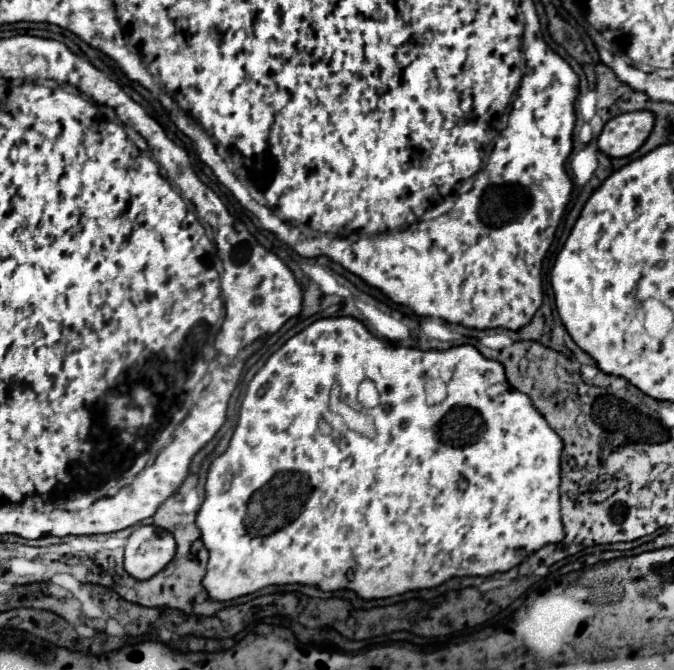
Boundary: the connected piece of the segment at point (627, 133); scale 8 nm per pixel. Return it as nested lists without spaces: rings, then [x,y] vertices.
[[[628,112],[612,118],[598,136],[598,148],[610,158],[624,158],[636,152],[654,126],[650,112]]]

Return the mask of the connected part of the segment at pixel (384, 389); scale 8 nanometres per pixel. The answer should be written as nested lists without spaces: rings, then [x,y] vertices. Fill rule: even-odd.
[[[350,316],[316,320],[304,332],[290,338],[278,352],[274,352],[264,364],[264,368],[254,376],[240,410],[238,428],[226,452],[214,458],[208,468],[206,498],[196,516],[196,526],[202,534],[204,548],[210,554],[202,586],[208,592],[210,600],[220,600],[220,602],[234,600],[244,594],[252,594],[266,586],[284,586],[284,584],[316,586],[322,592],[352,590],[362,600],[378,600],[378,598],[400,596],[410,590],[436,588],[454,576],[492,576],[496,572],[506,572],[516,564],[520,564],[524,556],[530,556],[532,552],[544,548],[544,544],[560,544],[560,540],[564,540],[564,526],[560,520],[562,450],[564,450],[562,438],[548,426],[544,416],[536,412],[532,400],[516,389],[512,388],[512,392],[510,391],[510,385],[504,376],[504,366],[496,360],[484,358],[474,346],[464,344],[448,350],[424,352],[418,348],[404,348],[382,338],[376,338],[374,334],[368,332],[368,328],[360,320]],[[366,378],[372,380],[380,392],[380,404],[368,410],[368,414],[376,422],[374,440],[358,432],[352,432],[346,426],[346,420],[342,418],[336,406],[336,402],[342,402],[359,411],[361,406],[357,401],[358,387]]]

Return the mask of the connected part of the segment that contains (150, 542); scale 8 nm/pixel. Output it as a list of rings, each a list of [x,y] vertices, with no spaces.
[[[140,526],[126,542],[124,570],[134,580],[150,580],[156,576],[176,552],[176,542],[170,532],[156,526]]]

